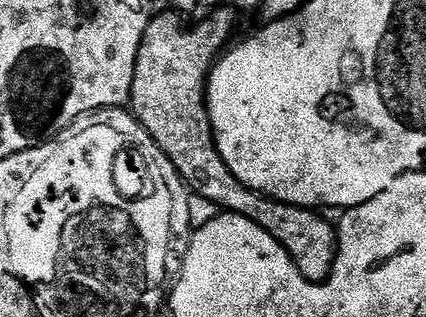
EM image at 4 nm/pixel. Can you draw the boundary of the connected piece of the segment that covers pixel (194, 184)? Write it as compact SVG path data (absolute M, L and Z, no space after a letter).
M174 17L168 18L166 25L152 23L146 29L128 102L134 118L160 147L163 157L176 167L191 194L199 193L204 200L219 205L219 210L252 219L252 223L264 227L272 239L286 248L307 282L325 281L338 253L335 226L329 225L321 212L285 205L244 187L244 183L228 171L214 142L210 113L206 109L206 82L219 56L218 48L226 41L225 27L206 21L195 29L182 29L179 18Z

